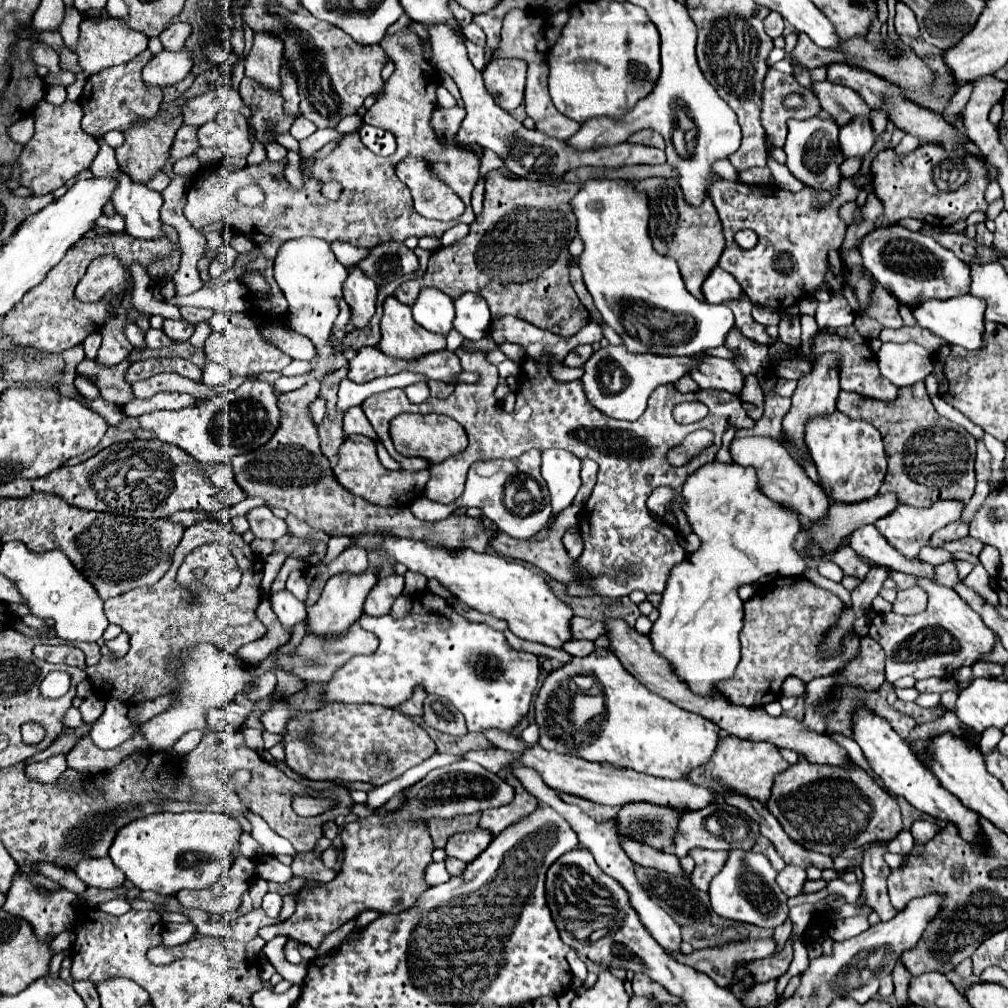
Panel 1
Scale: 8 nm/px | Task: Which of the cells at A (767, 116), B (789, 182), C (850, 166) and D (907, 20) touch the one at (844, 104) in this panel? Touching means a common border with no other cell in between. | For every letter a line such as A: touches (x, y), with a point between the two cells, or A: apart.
A: touches (818, 99)
B: apart
C: apart
D: apart

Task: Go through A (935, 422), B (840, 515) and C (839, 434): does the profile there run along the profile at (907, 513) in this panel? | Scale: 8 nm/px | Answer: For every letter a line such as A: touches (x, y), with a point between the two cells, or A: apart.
A: touches (933, 503)
B: touches (886, 515)
C: apart

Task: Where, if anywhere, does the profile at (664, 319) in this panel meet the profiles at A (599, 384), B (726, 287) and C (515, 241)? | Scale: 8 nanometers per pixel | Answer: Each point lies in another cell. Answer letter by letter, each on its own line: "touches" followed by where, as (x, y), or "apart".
A: touches (651, 352)
B: touches (716, 303)
C: touches (572, 211)

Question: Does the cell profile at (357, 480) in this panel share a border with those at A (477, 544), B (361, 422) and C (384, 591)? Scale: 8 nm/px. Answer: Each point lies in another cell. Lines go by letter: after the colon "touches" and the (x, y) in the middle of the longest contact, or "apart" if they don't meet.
A: touches (362, 497)
B: touches (362, 434)
C: apart

